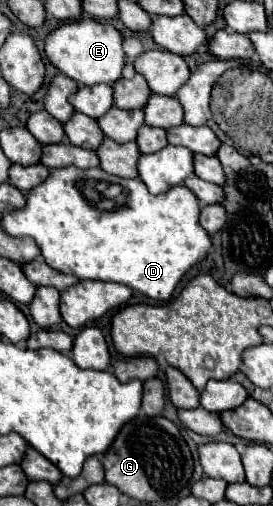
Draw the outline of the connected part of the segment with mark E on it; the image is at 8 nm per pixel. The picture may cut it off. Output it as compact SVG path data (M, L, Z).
M84 16L76 22L66 22L54 28L44 40L46 58L68 78L78 84L94 86L94 84L112 84L120 80L124 66L124 50L122 50L122 34L106 22L98 22L94 18Z

